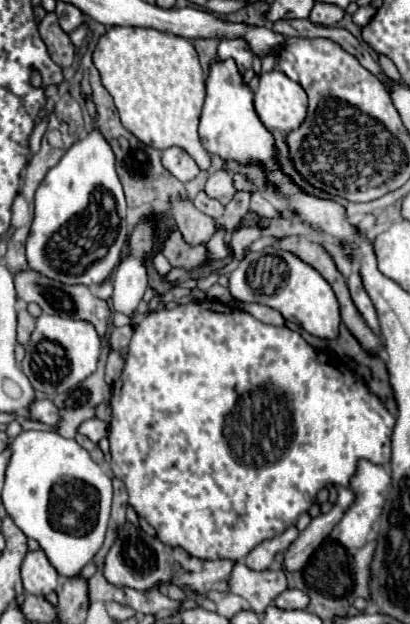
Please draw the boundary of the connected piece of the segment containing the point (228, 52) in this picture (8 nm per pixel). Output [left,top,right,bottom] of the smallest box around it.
[217,39,253,73]

